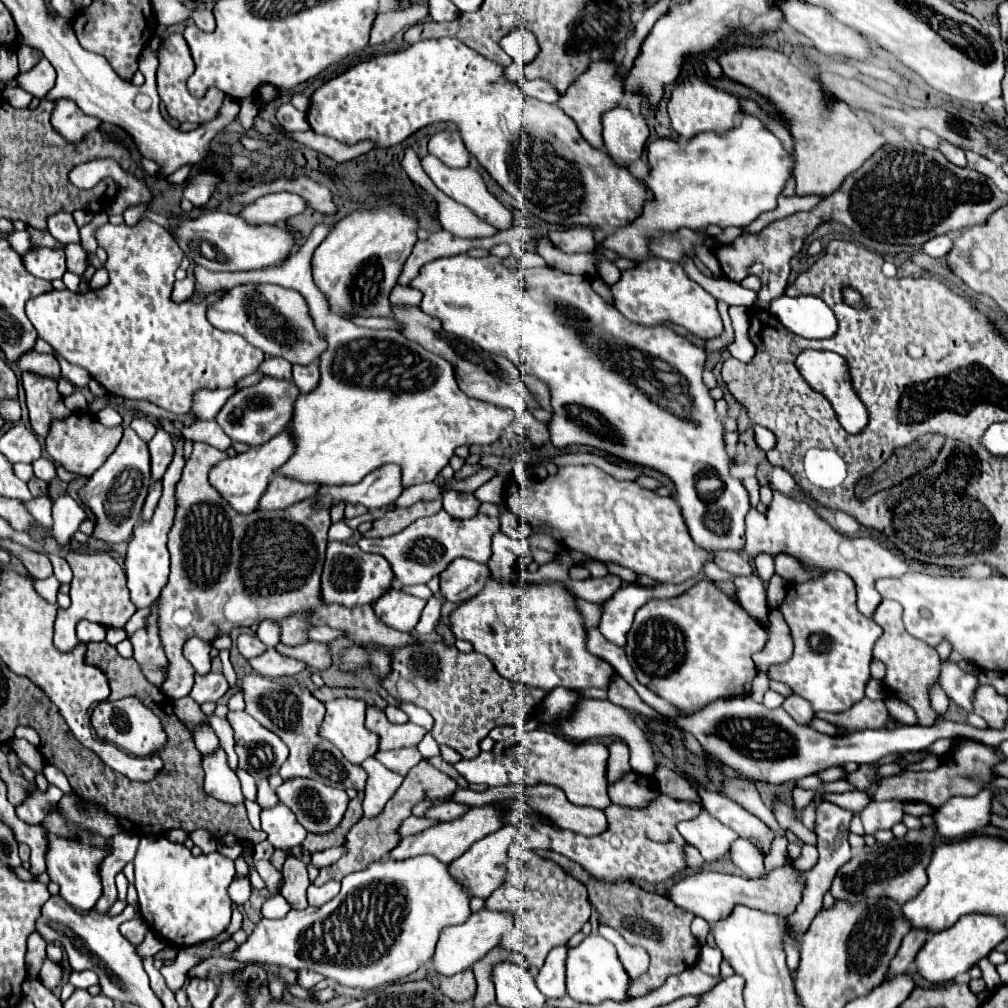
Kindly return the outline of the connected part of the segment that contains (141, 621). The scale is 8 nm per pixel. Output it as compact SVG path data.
M145 608L145 610L137 610L131 618L129 618L129 622L125 624L125 634L127 636L131 636L133 632L137 632L141 626L145 626L145 616L149 614L149 608Z

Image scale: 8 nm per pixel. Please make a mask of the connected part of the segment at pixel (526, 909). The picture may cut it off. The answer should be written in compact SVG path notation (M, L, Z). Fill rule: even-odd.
M517 844L509 846L507 868L509 874L505 878L505 884L485 900L485 910L507 912L515 918L515 928L505 932L497 946L509 952L525 954L531 966L541 968L547 954L553 948L563 946L589 920L591 904L587 888L563 872L555 862L539 858L535 852L529 852Z

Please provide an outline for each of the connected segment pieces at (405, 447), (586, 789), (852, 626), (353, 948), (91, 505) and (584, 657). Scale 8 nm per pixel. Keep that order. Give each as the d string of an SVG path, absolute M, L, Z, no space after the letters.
M319 224L313 228L311 236L293 252L285 262L265 270L251 270L251 272L209 272L201 264L195 264L195 290L191 300L197 304L207 294L215 290L229 290L243 282L275 282L277 286L293 288L309 304L309 314L317 326L317 332L327 342L327 350L319 358L319 386L309 394L299 394L293 404L293 418L289 422L289 434L293 438L295 450L293 456L277 470L277 474L285 478L293 478L303 484L317 484L317 486L343 486L343 484L357 484L365 474L385 466L397 464L401 466L401 484L405 488L433 482L441 468L449 462L457 446L463 444L491 444L499 438L503 428L513 420L513 412L505 408L497 408L495 404L469 398L457 386L453 366L425 348L409 342L397 330L371 330L355 326L351 320L337 318L337 314L329 314L329 306L325 306L325 298L321 298L317 286L313 286L311 272L309 272L309 258L313 250L321 244L321 240L329 234L329 228Z
M537 728L531 732L519 732L511 738L509 744L495 742L491 752L481 752L473 760L461 760L455 764L455 770L469 784L485 784L485 786L533 786L539 782L559 786L569 802L577 806L593 806L605 810L609 806L607 798L607 782L605 782L605 766L607 766L609 750L597 742L573 744L557 734Z
M829 570L817 582L805 582L805 584L789 584L787 586L787 598L779 608L785 616L785 622L791 628L793 636L793 656L791 660L783 664L775 664L769 668L769 678L787 684L793 694L803 696L809 700L815 712L847 712L855 702L859 702L865 696L865 686L871 680L869 664L873 658L873 646L875 640L881 636L881 626L877 626L871 618L865 618L855 604L855 584L853 580L843 574Z
M415 856L407 860L381 860L369 864L361 872L349 874L341 882L341 892L321 908L291 910L281 920L263 918L249 940L237 948L233 958L237 962L269 962L291 970L307 968L323 974L343 986L375 990L391 982L399 982L413 974L417 968L425 966L435 950L439 932L447 924L461 924L471 914L469 894L457 886L449 876L447 864L437 862L433 856Z
M125 428L123 438L115 452L107 458L107 462L93 472L85 486L79 490L79 500L91 510L95 516L95 528L91 538L101 540L105 544L129 542L135 524L141 518L141 508L147 498L151 478L149 478L149 450L147 444L131 430Z
M489 576L477 596L449 614L449 624L455 638L471 642L475 652L485 654L503 678L545 692L557 686L569 690L607 690L611 678L617 674L609 662L589 654L585 646L587 630L577 608L577 596L555 580L517 586L497 582L495 576Z

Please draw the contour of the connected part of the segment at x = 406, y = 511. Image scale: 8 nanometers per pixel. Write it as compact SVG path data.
M441 498L429 500L429 502L415 502L409 508L397 508L385 512L381 518L373 520L373 528L363 534L367 538L383 538L401 532L407 528L411 522L423 516L437 514L441 510Z

